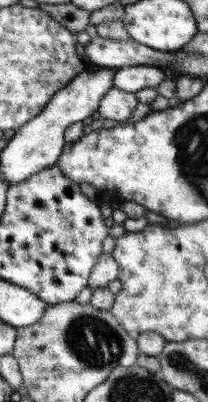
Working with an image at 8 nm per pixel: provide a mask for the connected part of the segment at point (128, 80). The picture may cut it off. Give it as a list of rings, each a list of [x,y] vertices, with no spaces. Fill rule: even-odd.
[[[130,66],[115,70],[112,87],[135,94],[143,88],[155,88],[163,78],[165,74],[158,67]]]

